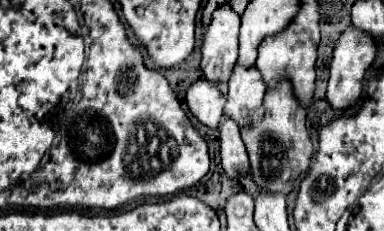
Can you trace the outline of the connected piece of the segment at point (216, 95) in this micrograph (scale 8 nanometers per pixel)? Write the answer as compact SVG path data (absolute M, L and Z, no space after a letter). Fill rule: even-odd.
M206 80L194 82L186 92L186 104L190 112L208 128L218 128L224 120L224 102L228 84L212 84Z

